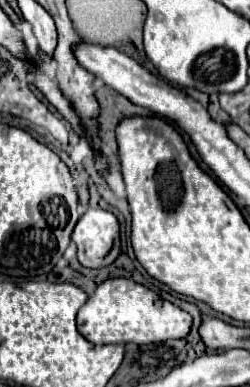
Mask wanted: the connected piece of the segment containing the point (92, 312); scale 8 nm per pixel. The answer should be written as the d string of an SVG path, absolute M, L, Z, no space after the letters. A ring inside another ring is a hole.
M128 278L104 280L78 312L78 332L92 344L156 344L184 338L190 332L190 322L188 312Z

